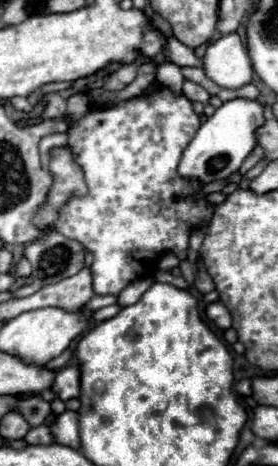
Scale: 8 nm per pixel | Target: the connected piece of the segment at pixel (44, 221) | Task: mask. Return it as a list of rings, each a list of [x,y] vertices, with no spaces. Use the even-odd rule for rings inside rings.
[[[57,148],[51,154],[51,162],[49,162],[49,172],[53,174],[53,186],[47,198],[47,206],[43,208],[43,212],[39,212],[39,216],[35,216],[35,224],[39,224],[39,228],[49,228],[55,218],[57,218],[57,210],[59,206],[73,194],[83,194],[87,190],[85,180],[83,180],[83,172],[81,168],[73,162],[73,156],[69,152],[69,148]]]

